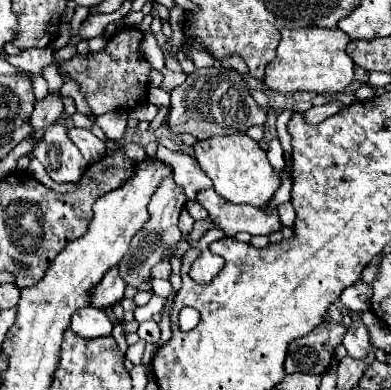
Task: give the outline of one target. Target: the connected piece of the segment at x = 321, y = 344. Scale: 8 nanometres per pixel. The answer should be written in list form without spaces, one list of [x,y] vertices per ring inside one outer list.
[[[322,322],[304,338],[296,338],[288,346],[286,372],[324,374],[336,348],[342,344],[348,328],[338,322]]]

